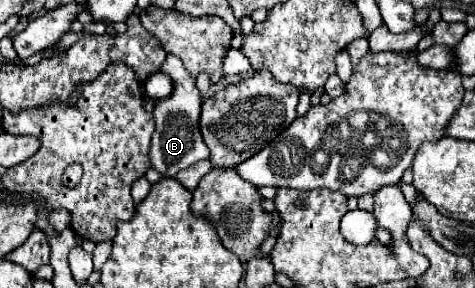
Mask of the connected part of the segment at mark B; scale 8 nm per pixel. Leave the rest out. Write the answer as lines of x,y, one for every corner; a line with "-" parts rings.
173,54
167,56
161,72
165,72
173,78
173,92
169,98
159,100
153,110
155,132
153,132
153,144
151,144
151,164
161,176
175,178
179,170
183,170
199,160
209,158
209,152
207,152
207,146
199,132
201,96
195,86
195,78
183,68
183,62

